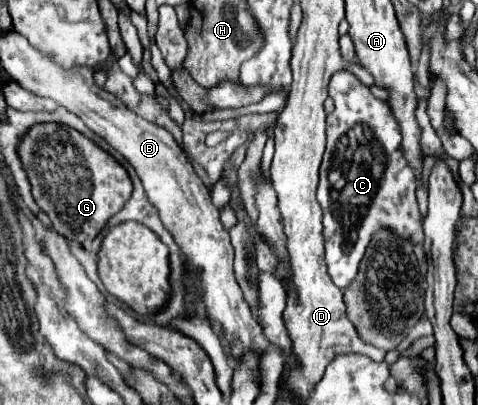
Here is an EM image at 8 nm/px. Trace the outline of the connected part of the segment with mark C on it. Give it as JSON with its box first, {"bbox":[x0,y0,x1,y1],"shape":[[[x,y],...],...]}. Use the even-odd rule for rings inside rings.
{"bbox":[318,71,424,291],"shape":[[[350,71],[334,73],[328,91],[335,109],[326,118],[327,140],[320,167],[318,201],[324,211],[328,275],[344,291],[356,277],[364,251],[376,231],[388,229],[392,235],[408,239],[414,245],[424,241],[424,233],[414,193],[418,177],[404,157],[400,125],[390,105],[376,99]],[[352,131],[360,131],[360,137],[354,137],[356,143],[340,145],[340,139]]]}

